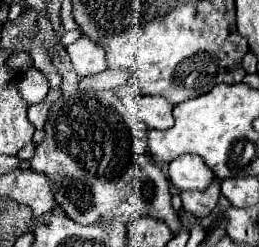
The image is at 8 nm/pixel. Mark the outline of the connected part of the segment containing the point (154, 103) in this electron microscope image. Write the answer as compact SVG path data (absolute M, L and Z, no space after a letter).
M148 95L140 97L136 115L148 125L148 129L166 131L174 125L172 105L162 97L148 97Z

